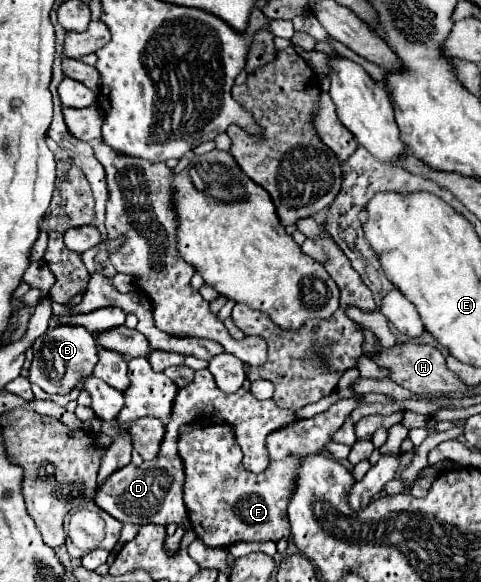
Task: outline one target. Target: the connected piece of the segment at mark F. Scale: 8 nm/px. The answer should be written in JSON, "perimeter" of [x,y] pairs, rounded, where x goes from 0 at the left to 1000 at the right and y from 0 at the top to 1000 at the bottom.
{"perimeter":[[[792,675],[755,679],[751,689],[709,686],[667,713],[622,720],[605,730],[593,730],[588,737],[568,741],[559,747],[563,799],[551,813],[538,816],[505,809],[505,778],[489,754],[484,734],[459,727],[376,744],[368,775],[385,806],[380,861],[393,881],[397,909],[435,940],[476,940],[497,930],[576,930],[584,923],[601,923],[605,909],[597,892],[597,864],[609,847],[622,789],[672,775],[688,758],[688,747],[713,730],[721,713],[742,696],[813,689],[813,682]]]}

